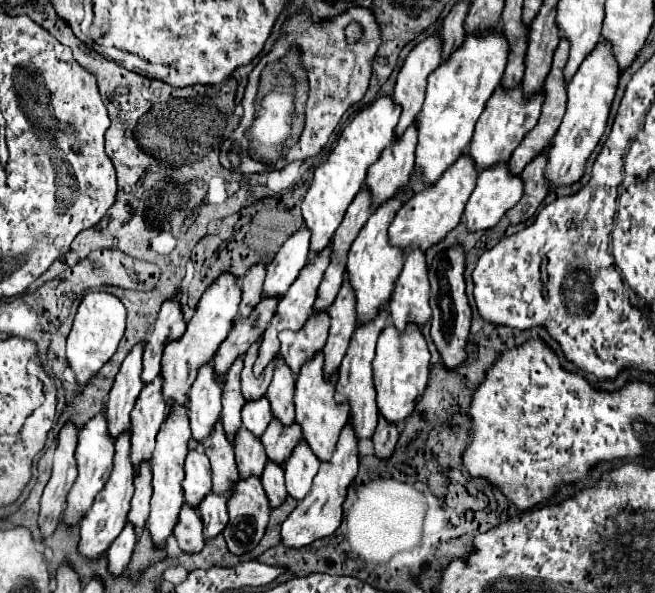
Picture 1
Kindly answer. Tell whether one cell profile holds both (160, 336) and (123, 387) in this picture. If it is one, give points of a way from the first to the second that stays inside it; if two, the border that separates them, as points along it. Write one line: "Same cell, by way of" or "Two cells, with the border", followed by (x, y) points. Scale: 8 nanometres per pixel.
Two cells, with the border (144, 343), (144, 351), (142, 358), (143, 370), (141, 373), (141, 381), (144, 384)

